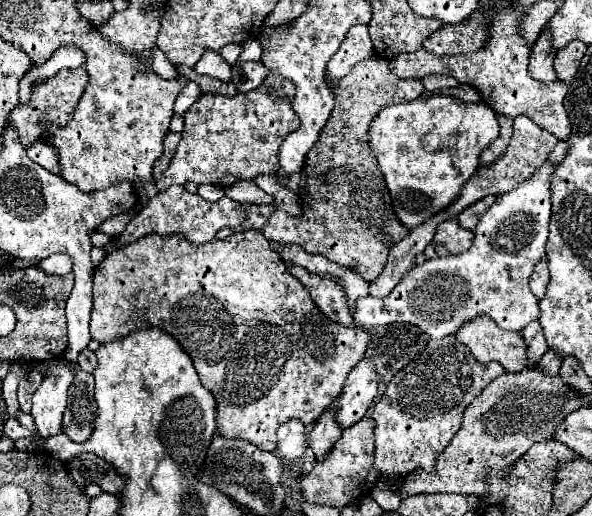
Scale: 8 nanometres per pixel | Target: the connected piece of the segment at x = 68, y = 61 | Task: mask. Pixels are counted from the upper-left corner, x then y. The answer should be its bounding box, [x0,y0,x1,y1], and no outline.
[19,47,84,103]

